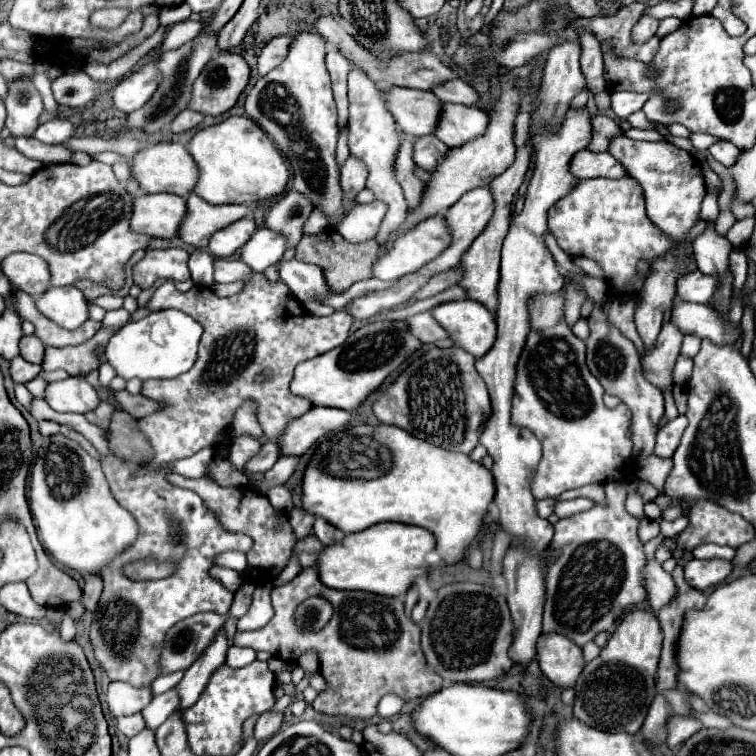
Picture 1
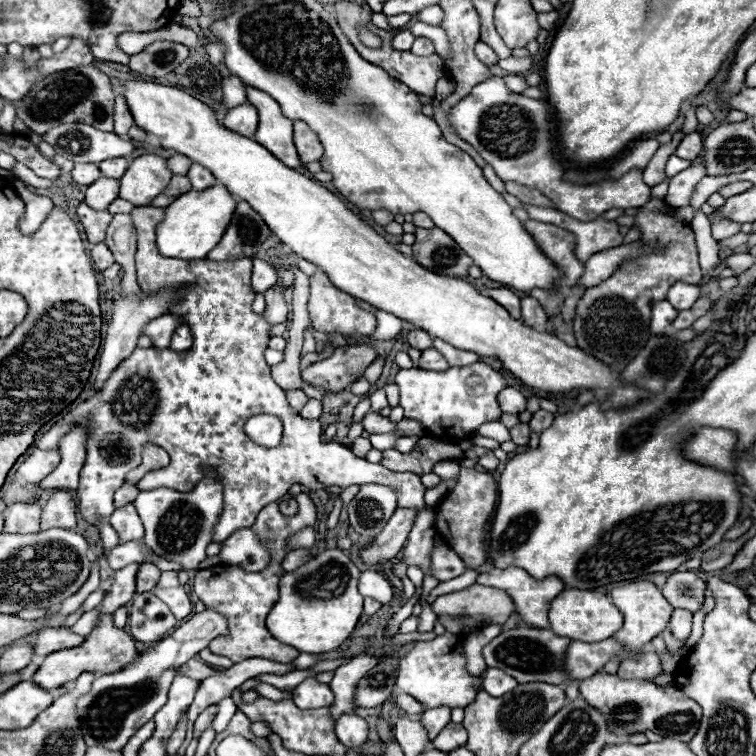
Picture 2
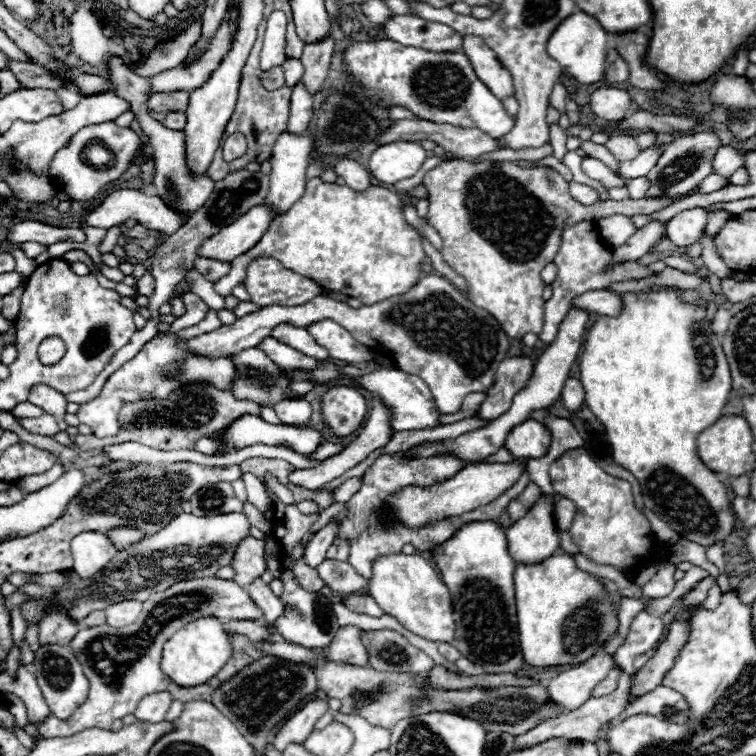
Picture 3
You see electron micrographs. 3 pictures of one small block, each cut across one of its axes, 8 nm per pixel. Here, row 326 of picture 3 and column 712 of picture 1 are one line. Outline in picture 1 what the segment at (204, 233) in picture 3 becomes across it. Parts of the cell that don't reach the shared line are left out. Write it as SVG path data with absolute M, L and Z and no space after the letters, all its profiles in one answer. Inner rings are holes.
M718 140L716 144L712 144L712 146L708 148L708 154L710 154L712 158L716 158L718 162L722 162L726 168L730 168L730 166L734 166L734 162L738 160L740 150L738 150L732 142L728 142L728 140Z

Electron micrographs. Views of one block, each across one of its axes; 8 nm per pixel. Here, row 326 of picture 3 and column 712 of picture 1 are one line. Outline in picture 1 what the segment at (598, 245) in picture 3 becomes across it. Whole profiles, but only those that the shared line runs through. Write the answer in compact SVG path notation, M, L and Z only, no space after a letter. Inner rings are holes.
M700 544L694 548L694 558L724 558L724 560L732 560L736 554L736 550L730 546L718 546L718 544Z

